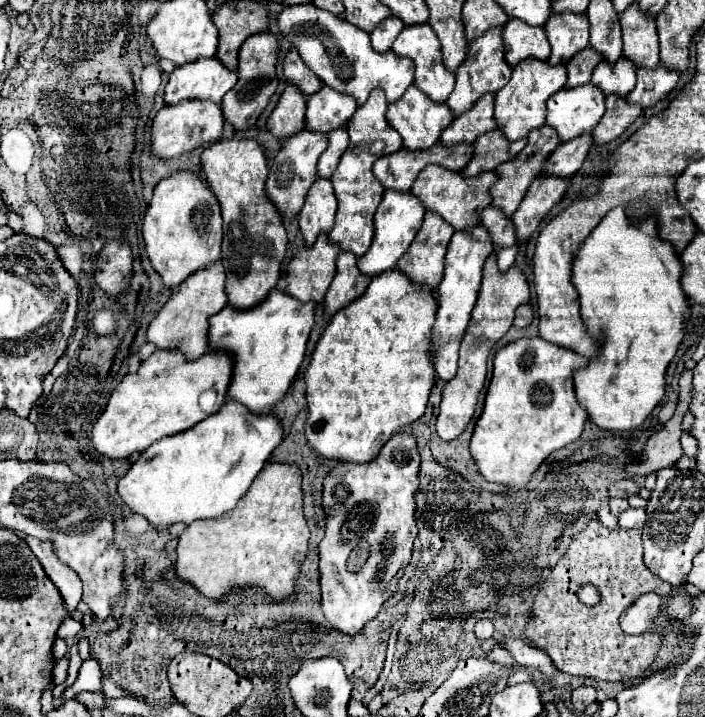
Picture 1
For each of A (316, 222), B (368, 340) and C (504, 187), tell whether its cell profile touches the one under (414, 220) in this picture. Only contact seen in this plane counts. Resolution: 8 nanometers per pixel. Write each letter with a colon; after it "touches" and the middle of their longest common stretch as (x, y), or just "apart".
A: apart
B: touches (383, 272)
C: apart

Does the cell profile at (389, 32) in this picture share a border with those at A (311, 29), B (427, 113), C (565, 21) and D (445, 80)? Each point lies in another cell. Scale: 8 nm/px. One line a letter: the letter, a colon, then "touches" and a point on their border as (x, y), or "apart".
A: touches (373, 48)
B: apart
C: apart
D: touches (395, 38)

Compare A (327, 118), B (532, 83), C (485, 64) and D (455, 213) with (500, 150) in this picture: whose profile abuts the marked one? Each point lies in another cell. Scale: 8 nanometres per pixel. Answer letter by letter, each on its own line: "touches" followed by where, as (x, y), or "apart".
A: apart
B: touches (509, 140)
C: apart
D: touches (475, 174)

